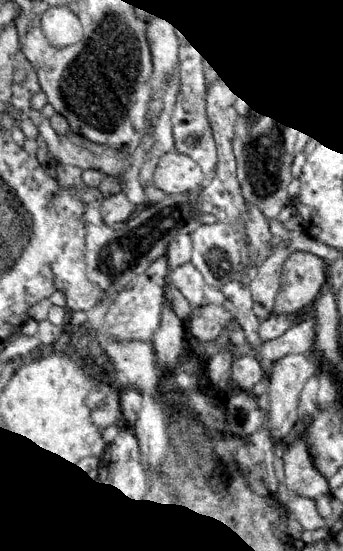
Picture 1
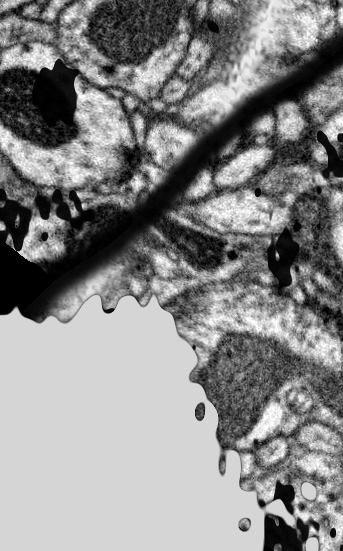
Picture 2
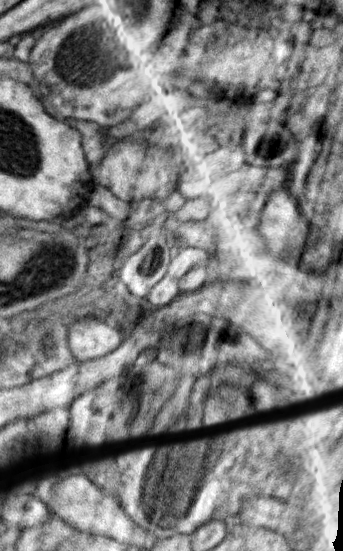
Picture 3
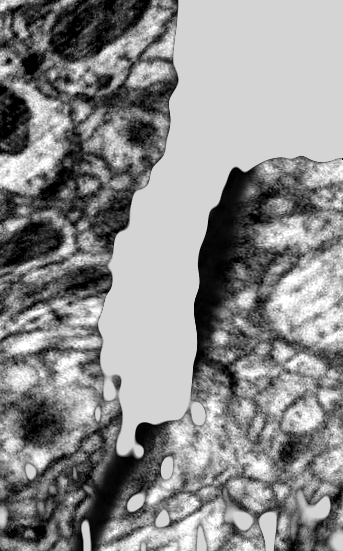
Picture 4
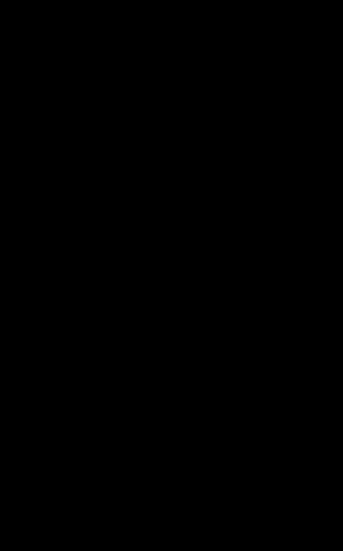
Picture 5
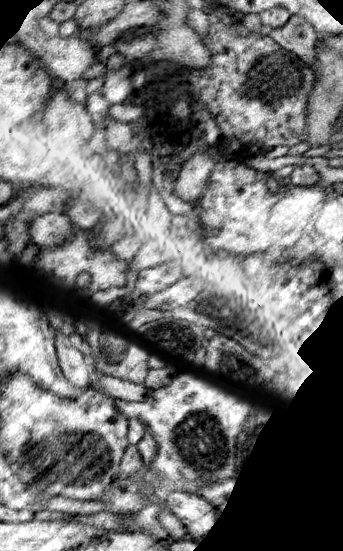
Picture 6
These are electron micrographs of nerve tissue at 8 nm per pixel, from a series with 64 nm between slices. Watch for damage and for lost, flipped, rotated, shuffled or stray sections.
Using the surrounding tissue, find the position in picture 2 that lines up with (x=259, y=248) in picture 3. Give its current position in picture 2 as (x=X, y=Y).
(x=277, y=158)

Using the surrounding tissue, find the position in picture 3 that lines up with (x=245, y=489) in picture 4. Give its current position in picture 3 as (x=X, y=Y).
(x=272, y=511)

